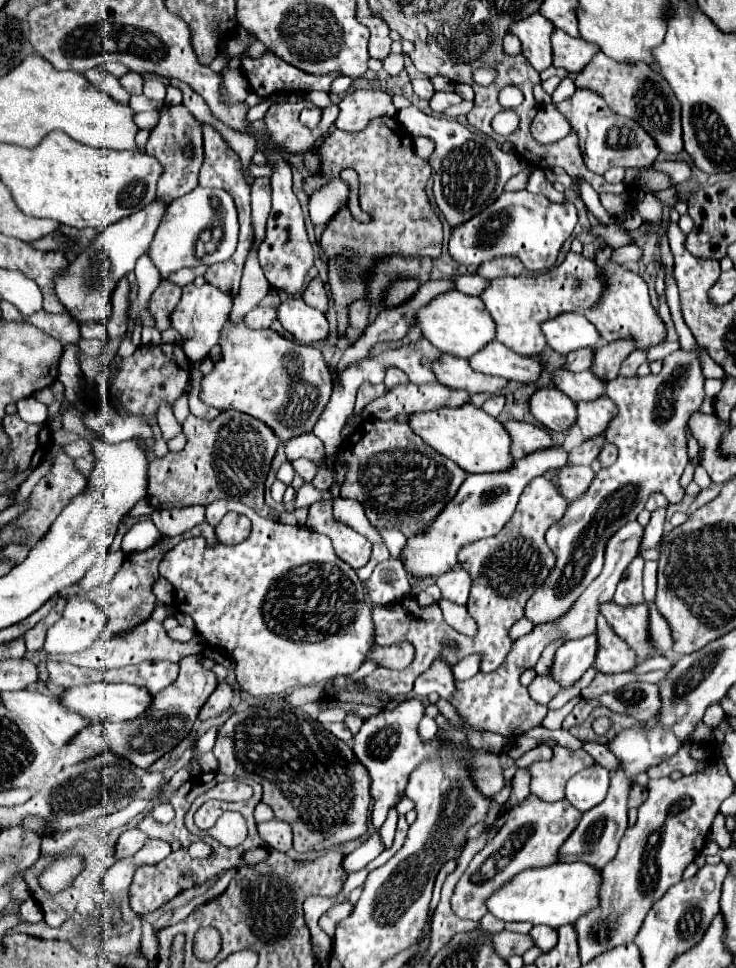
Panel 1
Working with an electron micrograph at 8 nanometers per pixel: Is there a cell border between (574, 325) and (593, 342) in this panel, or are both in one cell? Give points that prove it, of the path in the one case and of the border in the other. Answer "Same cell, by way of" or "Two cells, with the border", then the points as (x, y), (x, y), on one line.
Same cell, by way of (584, 335)

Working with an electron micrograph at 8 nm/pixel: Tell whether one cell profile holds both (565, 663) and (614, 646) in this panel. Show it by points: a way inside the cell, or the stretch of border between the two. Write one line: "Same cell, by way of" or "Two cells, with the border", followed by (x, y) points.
Two cells, with the border (594, 668), (595, 659), (598, 651), (598, 637), (596, 632)

